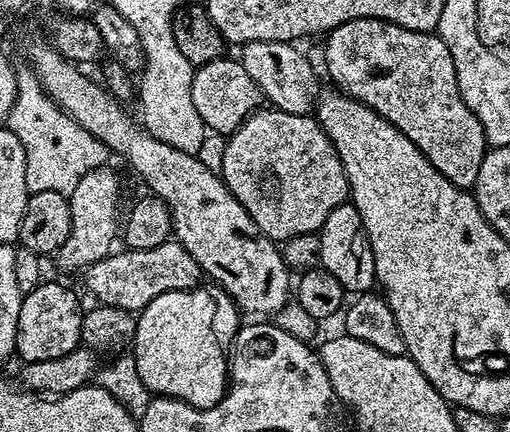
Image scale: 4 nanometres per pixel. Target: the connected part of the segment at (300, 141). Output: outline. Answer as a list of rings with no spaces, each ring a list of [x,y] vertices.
[[[265,110],[254,111],[234,135],[224,140],[225,152],[221,155],[219,174],[243,209],[247,209],[251,221],[255,221],[261,234],[268,239],[284,241],[303,233],[320,232],[323,221],[331,217],[331,209],[349,199],[349,182],[339,161],[339,153],[335,153],[333,142],[312,114]]]

